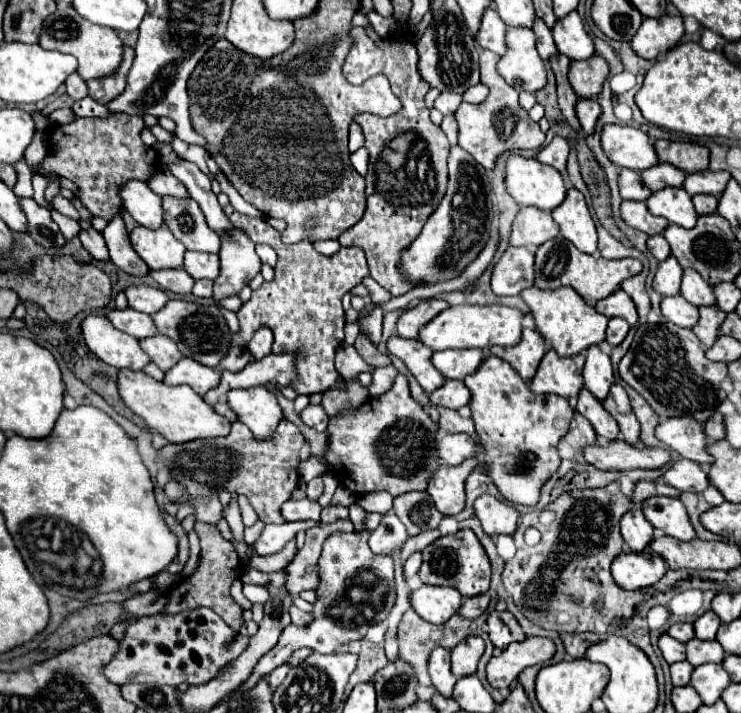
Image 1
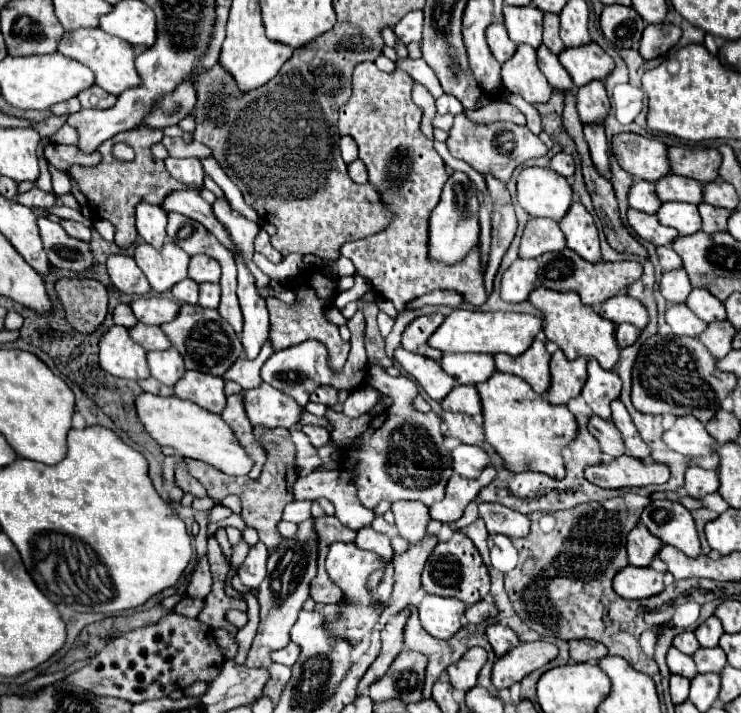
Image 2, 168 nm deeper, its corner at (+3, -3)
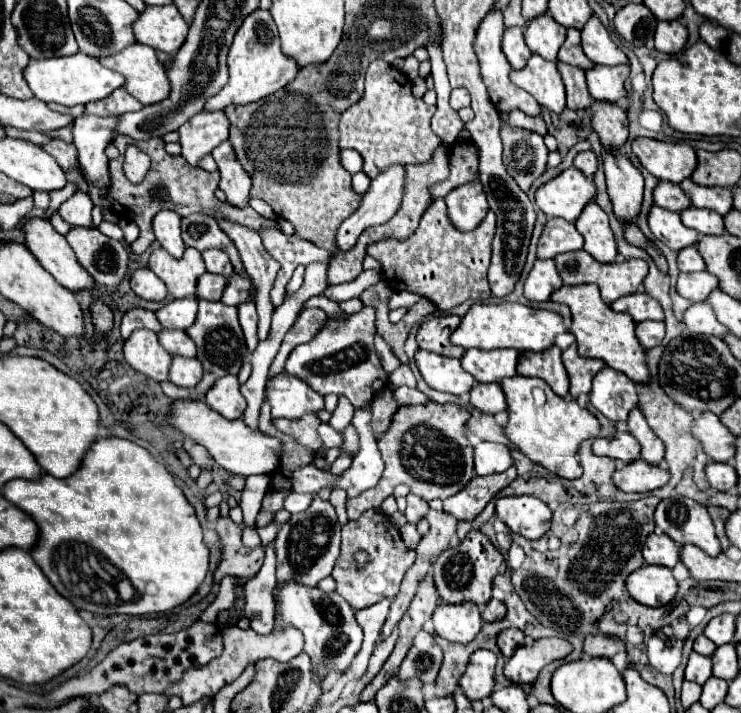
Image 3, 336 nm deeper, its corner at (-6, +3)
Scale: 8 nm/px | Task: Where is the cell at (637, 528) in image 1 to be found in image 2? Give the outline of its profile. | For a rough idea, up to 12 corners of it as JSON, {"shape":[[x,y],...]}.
{"shape":[[638,524],[628,534],[628,558],[650,566],[664,544]]}

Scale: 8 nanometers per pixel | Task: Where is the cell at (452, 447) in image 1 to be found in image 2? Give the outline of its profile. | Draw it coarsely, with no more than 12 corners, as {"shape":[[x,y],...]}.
{"shape":[[460,444],[452,450],[454,472],[478,478],[490,466],[480,446]]}

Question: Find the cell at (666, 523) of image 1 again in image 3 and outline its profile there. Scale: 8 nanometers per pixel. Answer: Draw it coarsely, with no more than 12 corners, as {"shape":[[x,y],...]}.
{"shape":[[673,496],[655,524],[679,544],[721,552],[707,508]]}

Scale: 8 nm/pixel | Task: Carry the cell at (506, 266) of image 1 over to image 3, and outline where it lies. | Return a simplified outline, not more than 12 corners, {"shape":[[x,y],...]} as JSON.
{"shape":[[535,260],[523,294],[545,302],[561,288],[553,260]]}

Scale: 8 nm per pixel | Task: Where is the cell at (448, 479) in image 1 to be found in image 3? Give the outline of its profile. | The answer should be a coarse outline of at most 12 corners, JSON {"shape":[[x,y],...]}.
{"shape":[[501,474],[473,476],[443,502],[447,514],[471,522],[499,490],[515,480]]}

